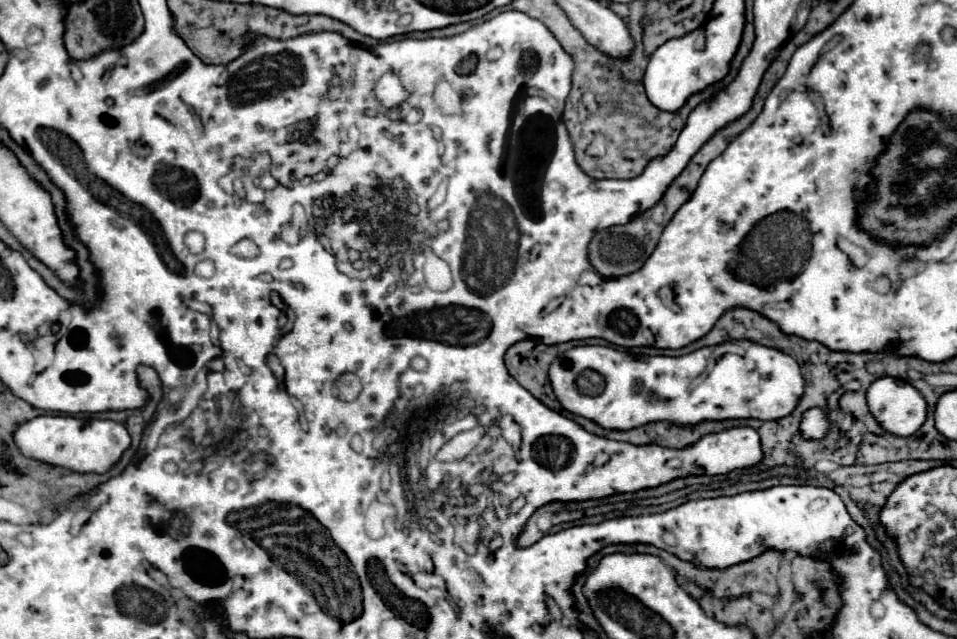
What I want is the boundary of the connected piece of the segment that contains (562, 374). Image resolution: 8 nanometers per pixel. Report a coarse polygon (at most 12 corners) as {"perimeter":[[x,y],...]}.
{"perimeter":[[737,342],[678,357],[577,346],[549,380],[605,430],[777,420],[799,364]]}

